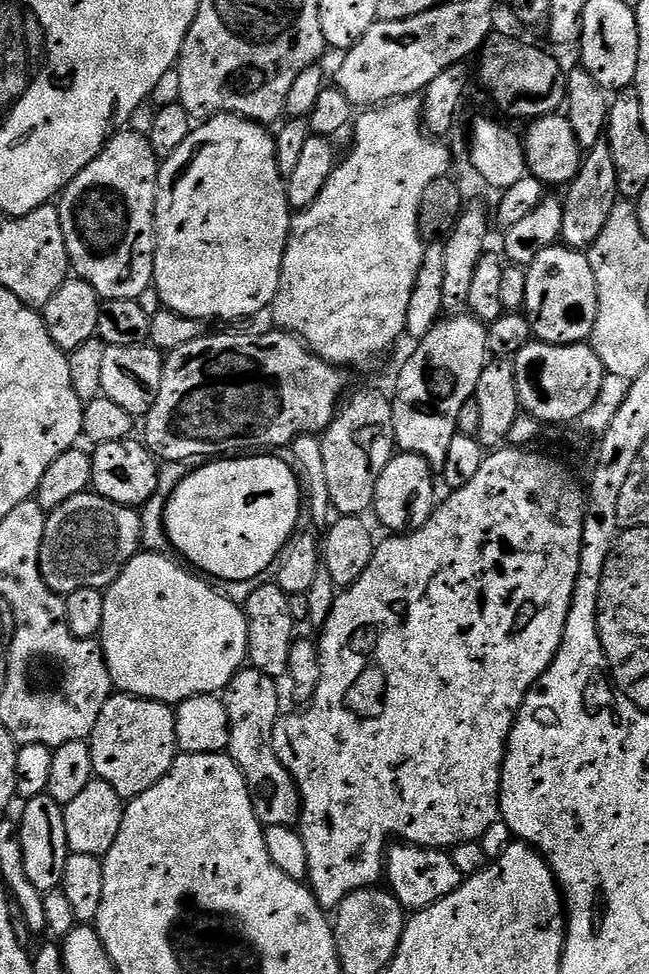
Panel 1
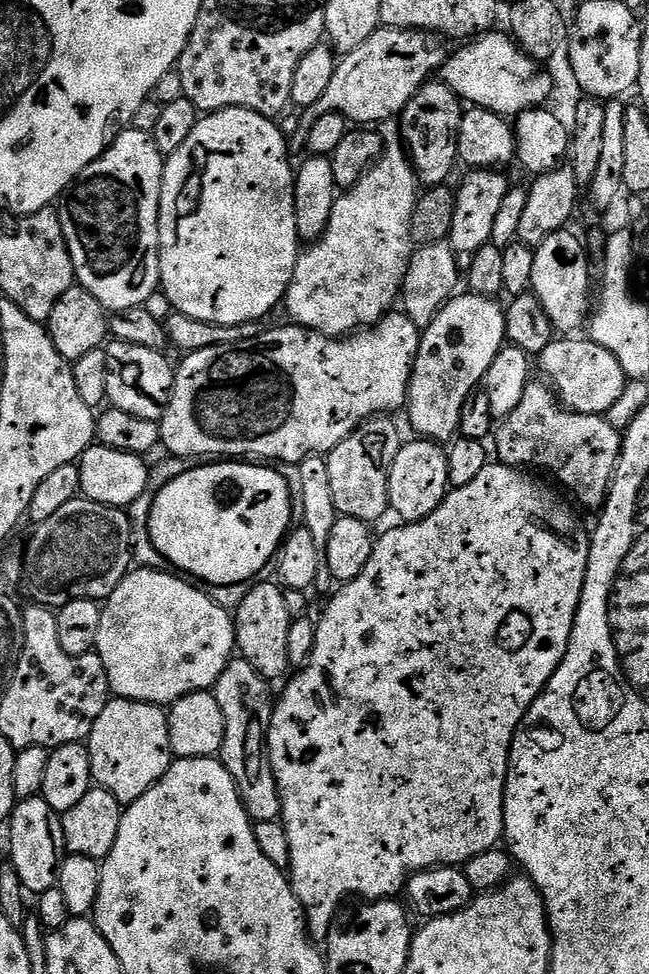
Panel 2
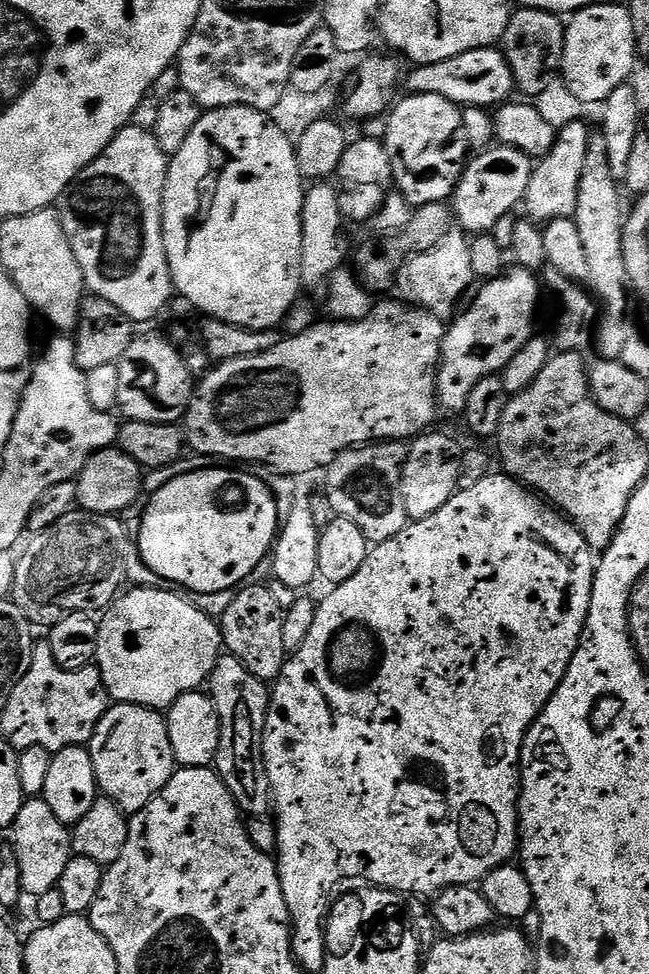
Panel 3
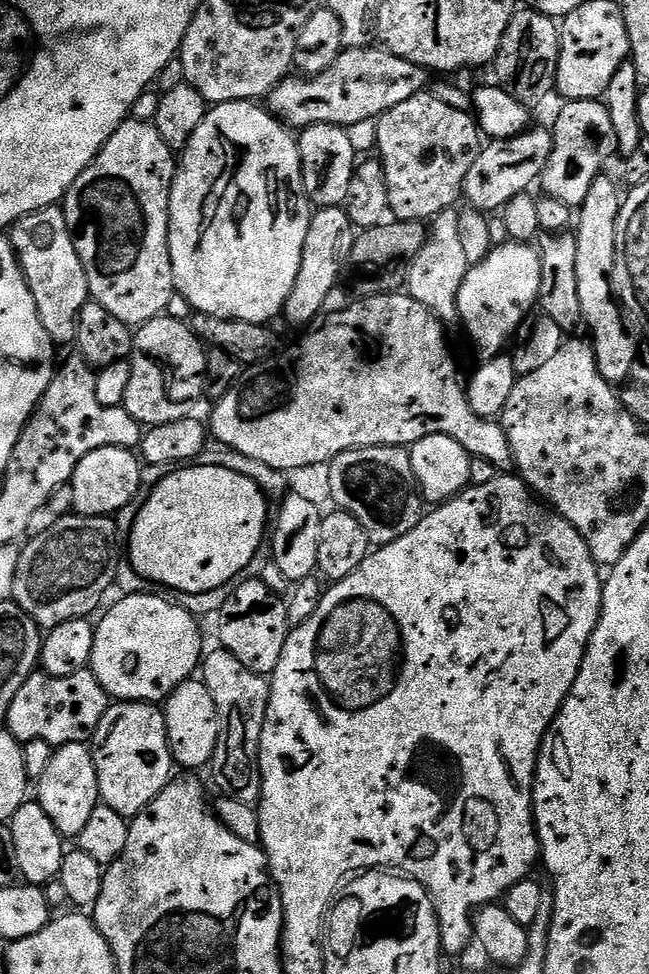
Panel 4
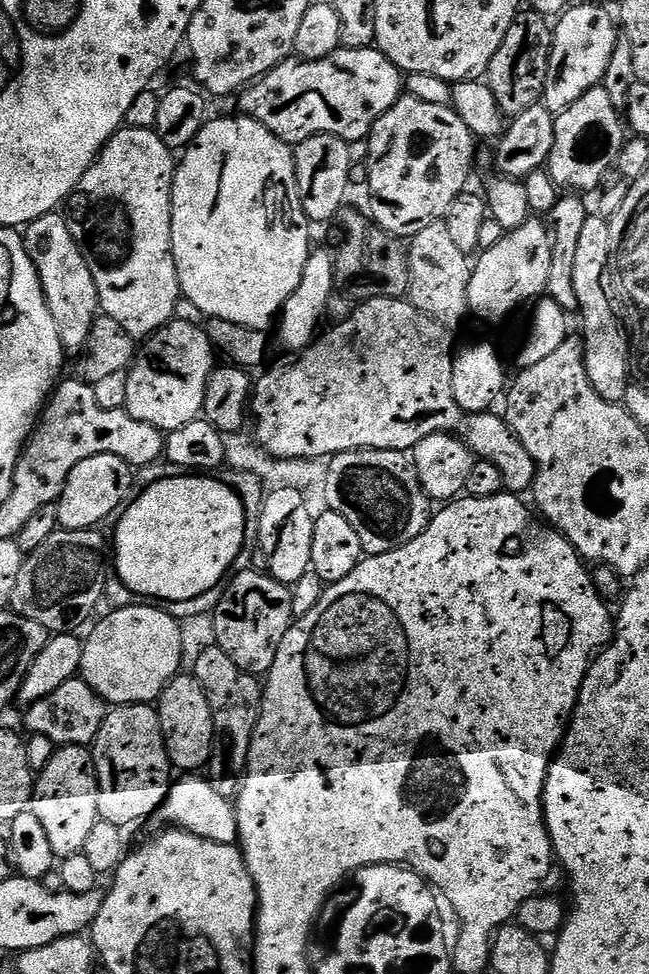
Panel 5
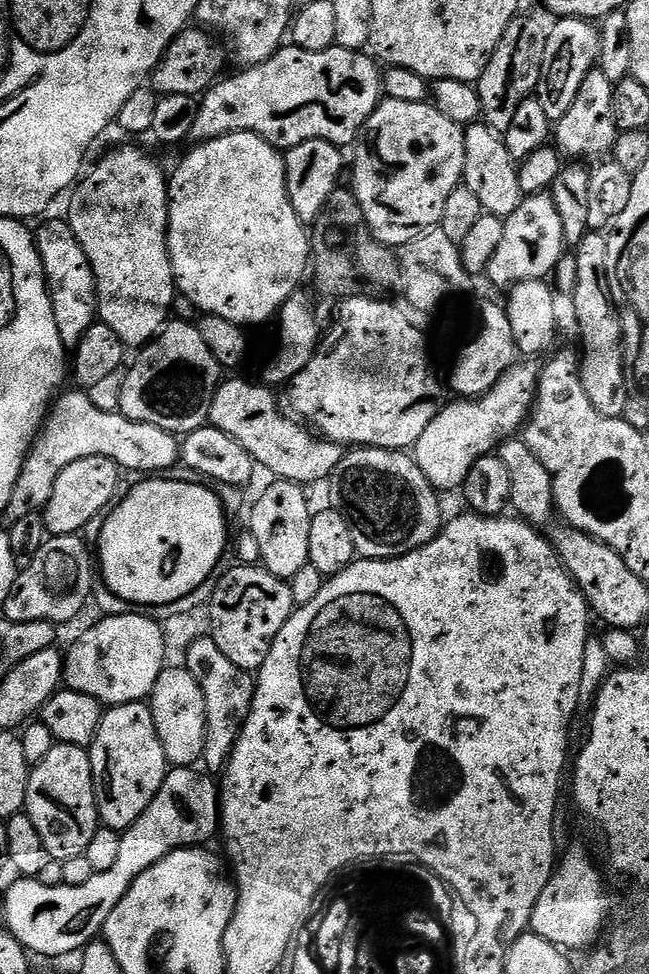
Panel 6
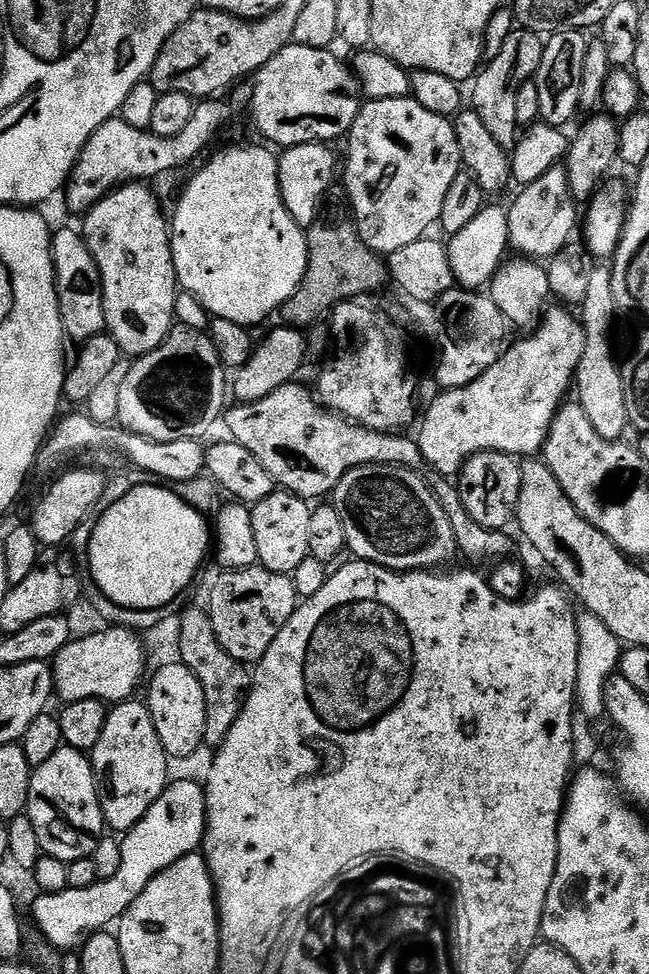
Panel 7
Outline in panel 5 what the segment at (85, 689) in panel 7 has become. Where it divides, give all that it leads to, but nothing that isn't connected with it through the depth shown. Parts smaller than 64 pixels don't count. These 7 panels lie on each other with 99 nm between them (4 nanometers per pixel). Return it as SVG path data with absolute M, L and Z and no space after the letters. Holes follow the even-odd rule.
M151 603L130 605L109 611L105 620L95 621L96 629L84 640L84 653L79 675L109 705L152 704L159 701L160 695L175 676L181 671L184 659L182 648L181 621L160 606Z

